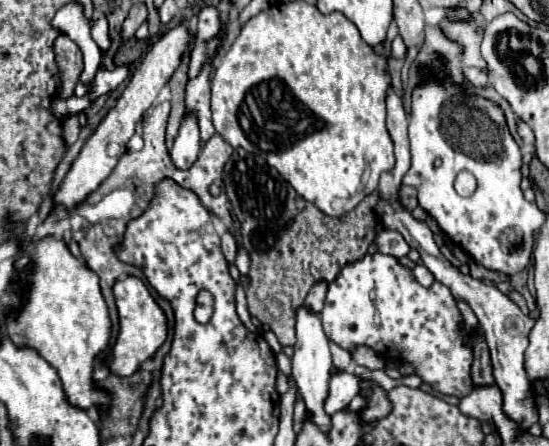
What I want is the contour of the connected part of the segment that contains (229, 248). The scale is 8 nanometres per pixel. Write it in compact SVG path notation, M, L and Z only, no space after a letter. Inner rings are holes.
M224 231L224 235L222 235L222 251L224 251L226 259L232 263L232 261L234 261L234 257L236 257L238 245L236 245L234 235L232 235L232 233L228 233L228 231Z

